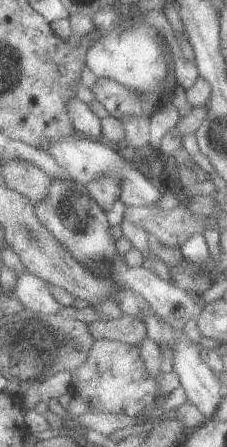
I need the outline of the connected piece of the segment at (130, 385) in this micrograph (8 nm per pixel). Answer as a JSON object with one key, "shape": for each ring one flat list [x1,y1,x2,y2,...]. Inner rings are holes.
{"shape":[[97,339,83,364,72,372,75,385,74,393,78,394,89,405,93,404,97,412,107,412,131,416,132,421,143,417,150,405,157,398,158,376,149,374,150,366,145,365,145,354,140,346,130,345,111,339]]}

